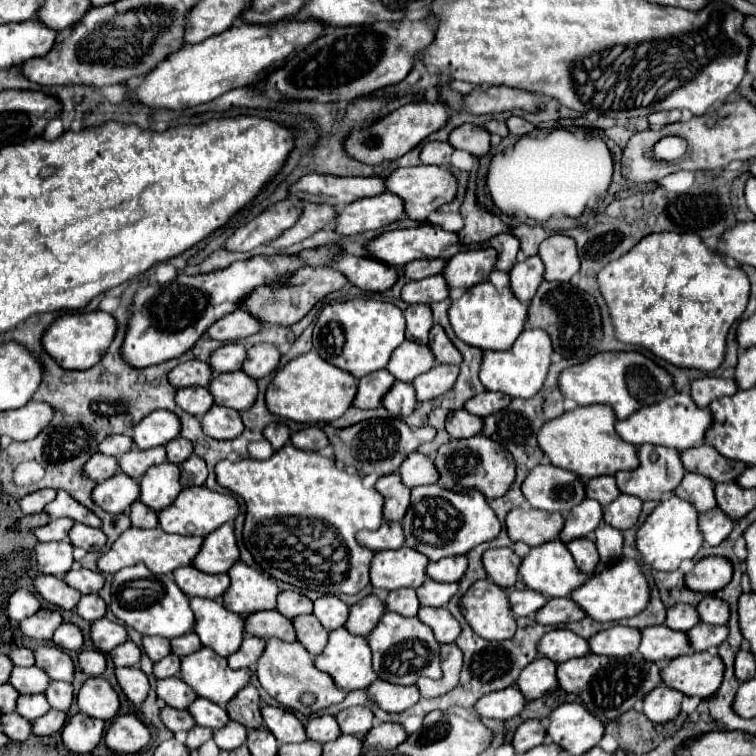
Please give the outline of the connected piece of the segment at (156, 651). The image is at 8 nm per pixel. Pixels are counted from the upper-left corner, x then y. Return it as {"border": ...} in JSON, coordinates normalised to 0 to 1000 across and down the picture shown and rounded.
{"border":[[[188,841],[188,857],[201,876],[209,876],[225,865],[225,847],[214,841]]]}

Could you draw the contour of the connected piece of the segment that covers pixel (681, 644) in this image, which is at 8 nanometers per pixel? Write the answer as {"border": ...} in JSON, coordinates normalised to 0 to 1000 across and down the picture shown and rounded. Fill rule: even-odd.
{"border":[[[860,828],[852,831],[847,849],[847,868],[860,876],[884,876],[889,870],[915,862],[907,847],[907,836],[886,833],[884,828]]]}

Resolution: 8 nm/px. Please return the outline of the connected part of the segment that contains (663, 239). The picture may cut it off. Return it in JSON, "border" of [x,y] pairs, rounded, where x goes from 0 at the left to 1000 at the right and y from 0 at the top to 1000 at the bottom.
{"border":[[[860,310],[788,365],[817,452],[854,460],[897,487],[947,489],[960,466],[960,442],[989,402],[992,373],[981,354],[963,352],[921,310]]]}

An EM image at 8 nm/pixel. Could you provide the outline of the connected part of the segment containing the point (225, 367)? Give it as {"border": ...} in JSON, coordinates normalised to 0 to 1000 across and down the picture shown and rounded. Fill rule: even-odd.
{"border":[[[304,452],[304,455],[294,455],[288,463],[283,463],[275,481],[283,489],[283,495],[310,492],[320,484],[323,474],[325,474],[325,460],[317,452]]]}

